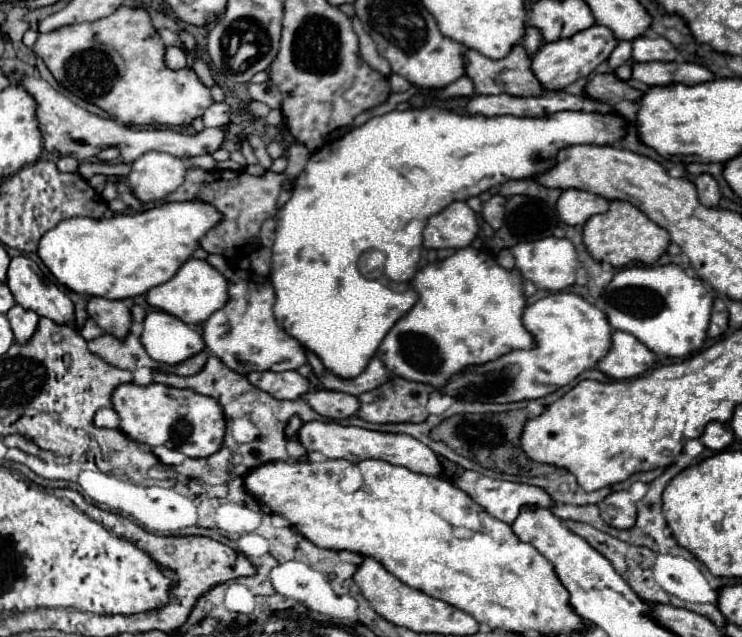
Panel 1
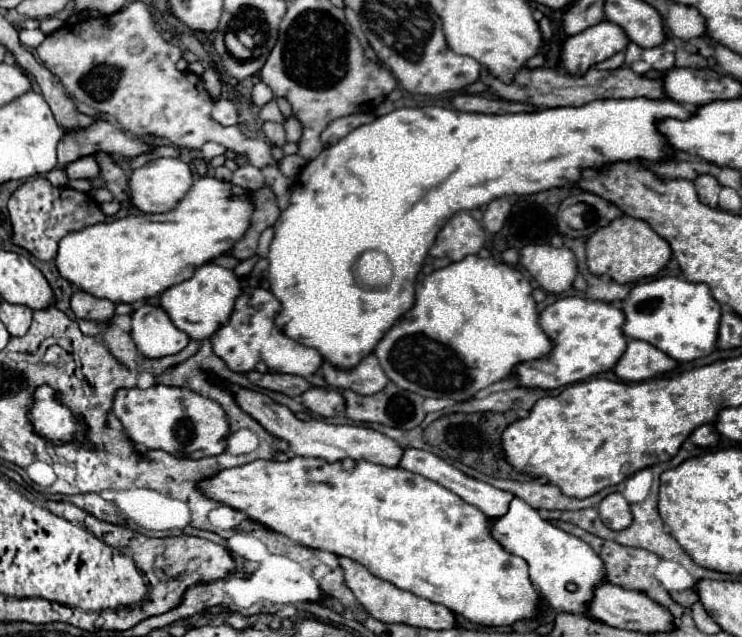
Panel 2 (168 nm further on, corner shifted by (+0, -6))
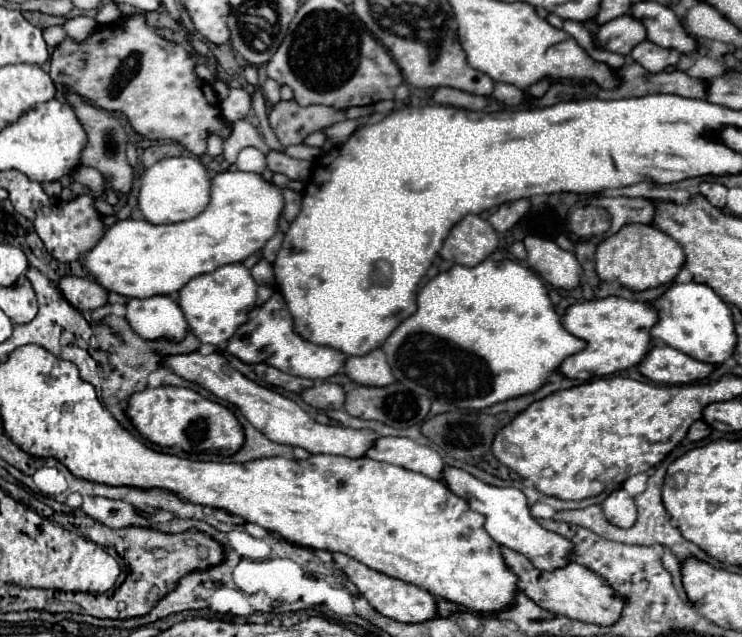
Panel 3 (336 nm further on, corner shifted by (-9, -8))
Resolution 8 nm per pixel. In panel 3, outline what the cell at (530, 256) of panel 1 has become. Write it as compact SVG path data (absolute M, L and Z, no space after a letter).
M528 236L524 246L528 250L528 266L548 284L562 290L572 290L580 284L582 266L572 252L562 250L552 240L542 240L536 236Z

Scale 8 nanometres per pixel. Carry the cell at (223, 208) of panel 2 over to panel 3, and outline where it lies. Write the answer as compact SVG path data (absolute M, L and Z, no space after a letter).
M228 170L216 174L210 186L210 204L194 218L176 222L176 224L150 224L146 220L122 220L106 230L106 234L98 240L98 244L86 252L82 258L82 266L88 274L108 292L116 292L126 298L150 298L158 294L174 294L192 278L210 274L220 266L242 262L254 252L262 250L264 244L278 230L278 216L284 208L282 192L278 186L262 180L260 174Z

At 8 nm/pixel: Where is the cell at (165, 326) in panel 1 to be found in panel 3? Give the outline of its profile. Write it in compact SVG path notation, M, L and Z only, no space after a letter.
M152 296L152 298L144 298L144 300L132 298L132 300L128 300L126 310L128 310L128 316L126 316L128 324L144 340L166 338L170 342L180 342L188 334L188 324L186 324L186 318L184 318L180 306L168 296Z

